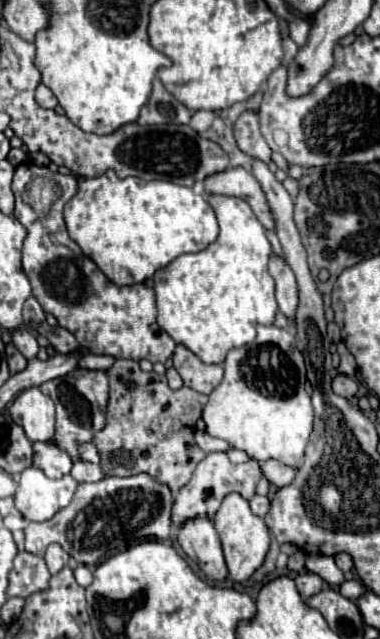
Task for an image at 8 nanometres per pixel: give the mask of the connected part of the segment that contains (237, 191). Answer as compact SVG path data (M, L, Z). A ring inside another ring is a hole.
M240 166L208 176L206 178L206 194L224 194L224 196L244 198L252 206L254 214L258 216L258 220L262 222L262 226L266 230L276 228L276 222L272 218L272 212L264 198L264 190L262 190L260 182L254 178L252 172L248 172Z

